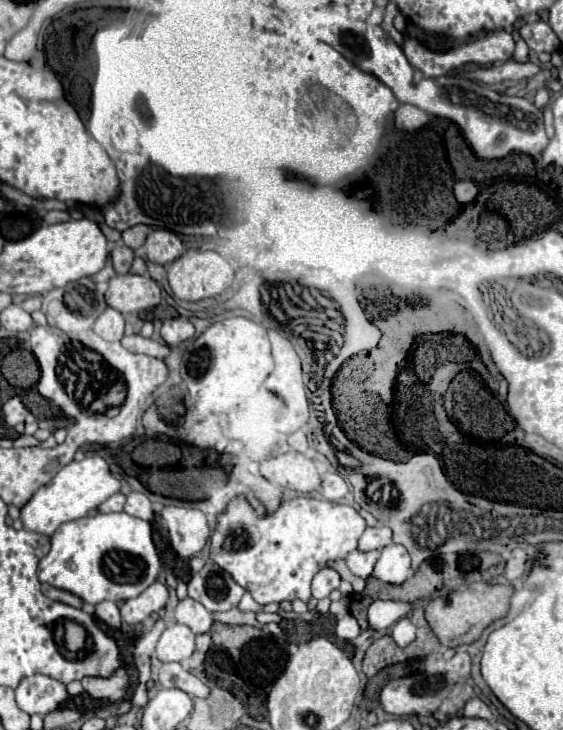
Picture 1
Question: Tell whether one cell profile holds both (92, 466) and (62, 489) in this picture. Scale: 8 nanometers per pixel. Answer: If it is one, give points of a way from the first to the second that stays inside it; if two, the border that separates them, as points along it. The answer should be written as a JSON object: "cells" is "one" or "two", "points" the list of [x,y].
{"cells":"one","points":[[76,479],[59,482]]}

